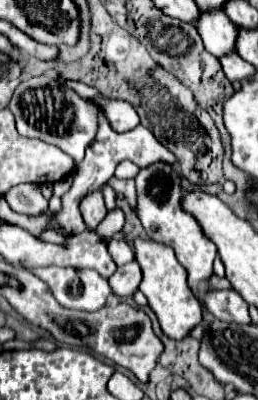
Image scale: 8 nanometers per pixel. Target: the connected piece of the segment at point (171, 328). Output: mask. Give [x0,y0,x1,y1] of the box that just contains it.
[133,237,203,339]

